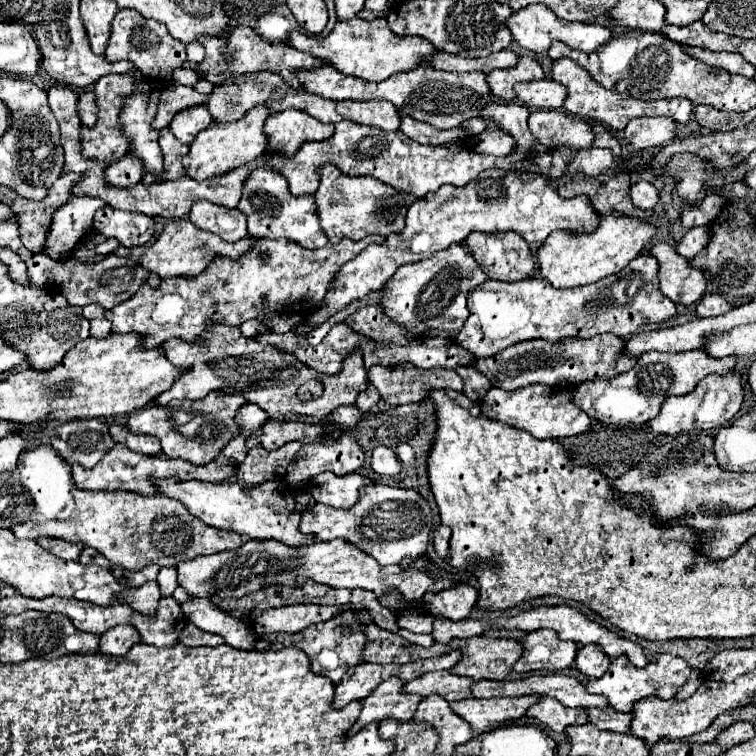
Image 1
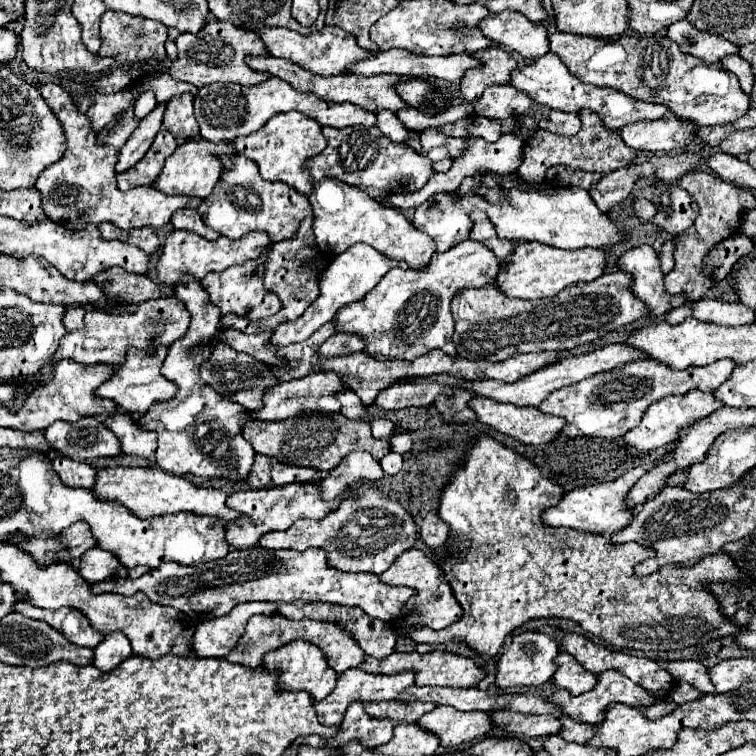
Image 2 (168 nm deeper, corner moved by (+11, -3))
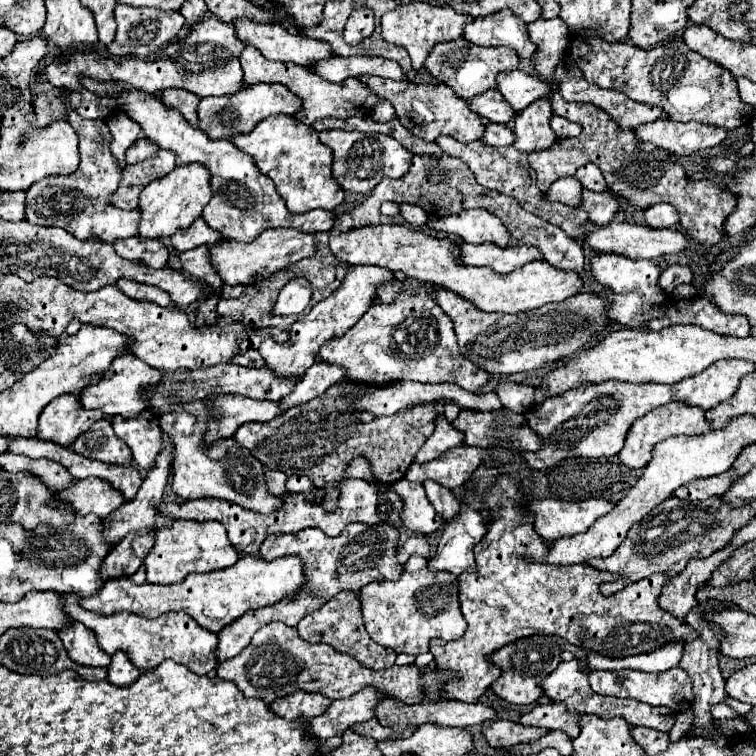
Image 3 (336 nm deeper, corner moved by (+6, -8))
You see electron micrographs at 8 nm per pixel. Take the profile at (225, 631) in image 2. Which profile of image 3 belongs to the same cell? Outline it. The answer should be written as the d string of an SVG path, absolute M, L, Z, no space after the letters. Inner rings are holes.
M351 522L347 524L347 528L335 536L335 538L329 538L325 532L321 532L319 528L305 528L305 530L299 530L297 534L273 534L273 536L267 536L265 542L261 544L261 558L265 560L275 560L275 558L281 558L281 556L299 556L303 562L305 562L305 574L307 574L307 584L305 588L293 598L293 600L281 600L281 604L273 604L273 608L259 608L257 612L247 612L243 618L237 618L233 624L225 626L217 638L219 638L219 644L215 648L215 658L217 662L225 662L233 656L237 656L245 646L249 646L253 634L269 624L269 622L283 622L287 626L297 626L297 622L301 620L301 616L321 608L321 604L325 604L325 600L331 600L335 594L339 594L341 590L361 590L363 586L371 584L371 582L377 582L377 580L397 580L401 574L403 574L403 566L397 562L397 546L399 546L399 528L391 522L381 522L381 524L375 524L375 526L369 526L369 524L361 524L361 522Z

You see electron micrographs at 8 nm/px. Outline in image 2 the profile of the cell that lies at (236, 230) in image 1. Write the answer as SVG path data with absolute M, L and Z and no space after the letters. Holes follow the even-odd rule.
M180 209L180 211L176 211L172 215L170 223L172 223L174 229L180 229L180 231L186 229L186 231L192 231L192 233L204 237L204 239L210 239L210 241L214 241L214 239L220 237L220 233L216 233L208 225L204 225L204 221L200 219L200 215L198 215L196 209Z

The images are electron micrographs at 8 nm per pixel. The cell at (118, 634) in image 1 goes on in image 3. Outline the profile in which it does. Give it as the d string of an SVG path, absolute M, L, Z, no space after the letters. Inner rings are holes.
M115 652L111 656L111 664L107 668L107 680L115 686L127 686L131 684L131 680L137 680L137 676L141 674L141 670L137 666L133 666L133 662L129 660L129 656L125 652Z

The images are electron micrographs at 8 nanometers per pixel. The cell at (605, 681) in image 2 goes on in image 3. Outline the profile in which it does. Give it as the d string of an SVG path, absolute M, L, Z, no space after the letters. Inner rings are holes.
M551 702L551 704L545 704L545 706L535 706L531 712L523 714L519 722L527 724L527 726L563 730L571 738L575 738L581 732L579 720L581 720L581 714L569 712L563 702Z

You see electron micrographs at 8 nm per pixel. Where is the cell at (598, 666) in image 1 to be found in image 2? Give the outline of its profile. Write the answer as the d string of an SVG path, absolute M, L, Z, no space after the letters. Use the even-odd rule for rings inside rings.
M566 651L558 655L556 663L558 669L552 677L552 683L556 683L558 687L570 691L572 695L580 695L596 687L596 677L588 673L584 667L580 667L580 663L576 663L576 659L572 659L572 655L568 655Z

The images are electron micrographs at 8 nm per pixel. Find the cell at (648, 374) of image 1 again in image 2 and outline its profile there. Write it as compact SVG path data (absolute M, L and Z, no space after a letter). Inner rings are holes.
M642 359L626 363L618 369L598 373L580 383L554 391L548 399L540 403L540 411L548 415L560 415L566 419L560 435L566 437L606 437L616 439L640 423L644 411L666 395L682 395L690 389L700 389L704 393L714 393L734 371L736 363L732 359L720 359L704 367L688 367L684 371L674 371L654 359Z

